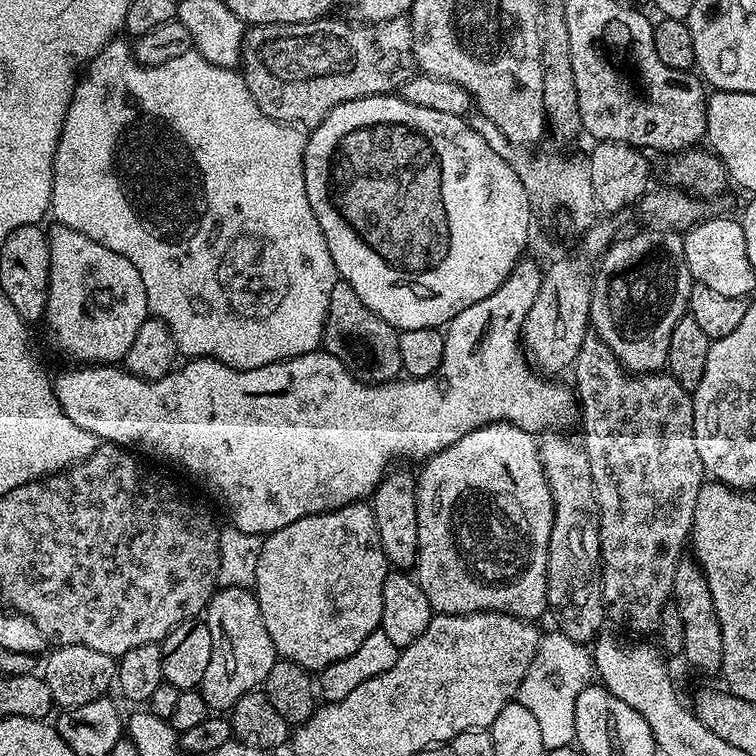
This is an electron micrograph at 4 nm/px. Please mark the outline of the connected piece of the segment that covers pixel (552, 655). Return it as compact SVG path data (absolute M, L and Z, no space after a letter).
M559 630L545 631L541 635L534 662L530 662L526 678L522 678L518 703L534 714L545 750L561 748L575 741L574 706L578 702L578 694L582 694L582 690L586 690L593 680L594 656L588 644L574 642L574 638Z

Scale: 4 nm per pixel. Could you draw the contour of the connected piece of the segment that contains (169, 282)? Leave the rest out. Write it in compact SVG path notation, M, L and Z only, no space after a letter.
M113 38L88 63L72 91L72 101L52 163L50 212L53 217L56 215L55 223L85 232L90 238L114 250L114 254L122 254L126 262L140 271L142 286L146 286L149 313L155 319L168 323L181 357L211 358L238 370L254 370L258 366L270 366L279 360L317 351L324 339L328 295L338 277L322 226L318 226L318 218L314 218L314 210L310 210L310 198L306 198L305 133L293 125L279 124L274 118L262 114L243 75L236 68L214 66L195 50L178 58L170 58L170 62L162 62L158 66L146 66L132 57L129 41L120 39Z

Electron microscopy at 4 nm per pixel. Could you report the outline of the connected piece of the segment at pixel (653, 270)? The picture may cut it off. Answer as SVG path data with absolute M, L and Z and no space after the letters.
M655 226L647 230L613 240L595 265L592 282L591 331L633 374L659 372L667 365L670 334L687 313L694 283L686 266L683 235Z

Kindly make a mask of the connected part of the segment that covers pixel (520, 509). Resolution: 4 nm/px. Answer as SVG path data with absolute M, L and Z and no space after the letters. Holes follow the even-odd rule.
M493 422L466 434L466 438L458 438L454 446L446 446L446 450L435 459L423 461L421 472L416 476L416 505L418 506L418 558L414 569L415 579L426 594L433 613L446 616L461 616L471 612L509 612L520 620L539 621L548 606L548 551L550 550L550 532L554 526L554 502L544 467L540 461L540 445L533 433L522 430L513 424ZM436 540L444 551L444 568L456 580L436 580Z

